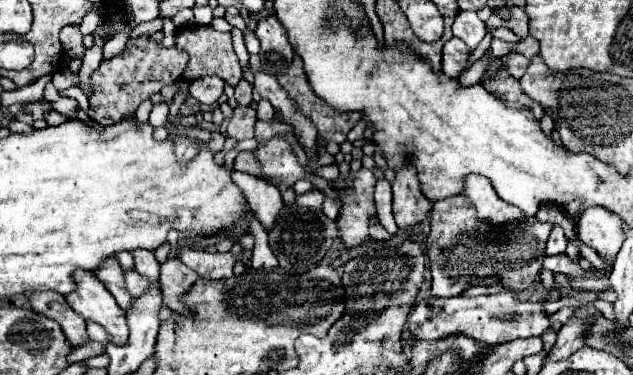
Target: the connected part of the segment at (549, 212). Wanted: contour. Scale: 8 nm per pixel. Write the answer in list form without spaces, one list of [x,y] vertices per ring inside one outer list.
[[[554,203],[542,205],[536,213],[536,219],[538,221],[548,221],[552,225],[560,225],[568,239],[578,239],[576,237],[576,225],[572,223],[572,219],[566,215],[566,211],[560,205],[554,205]]]

